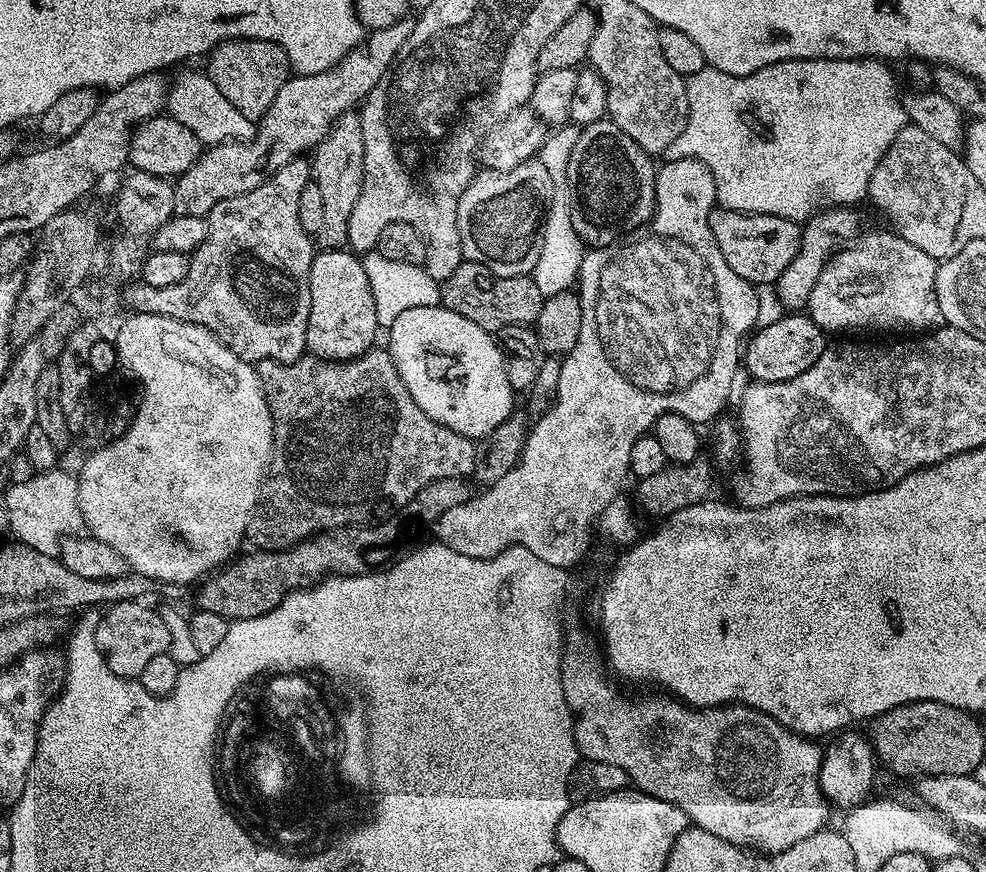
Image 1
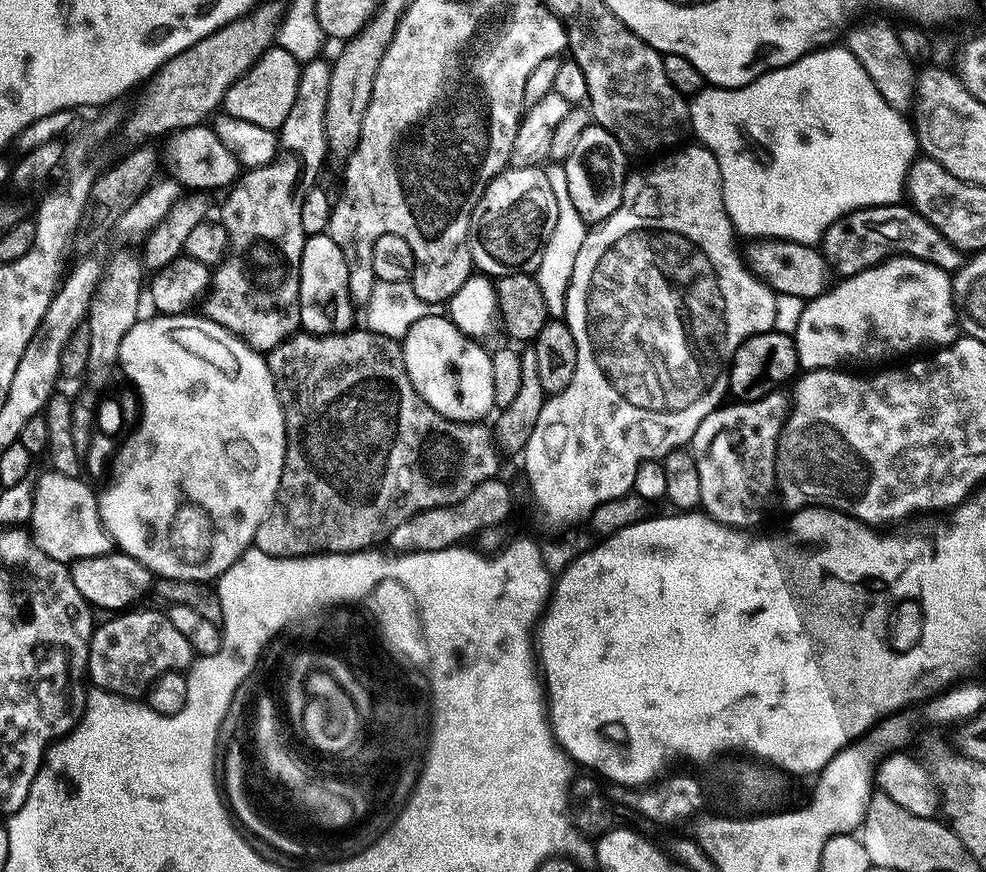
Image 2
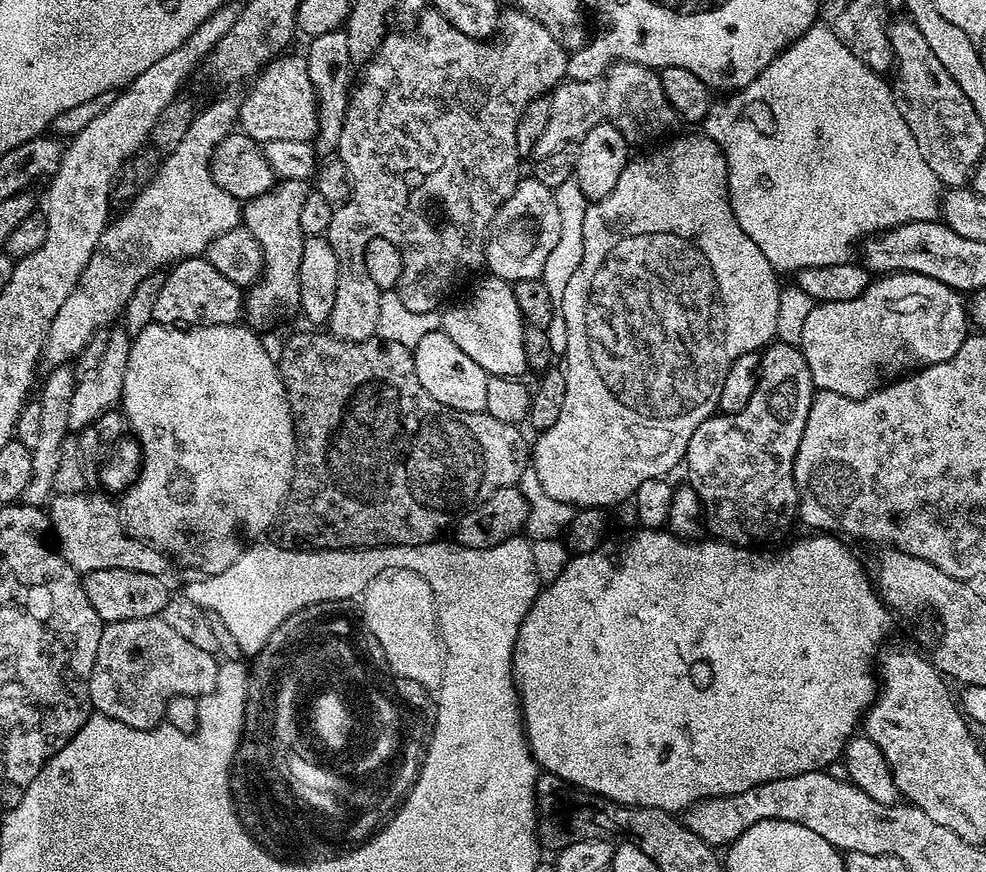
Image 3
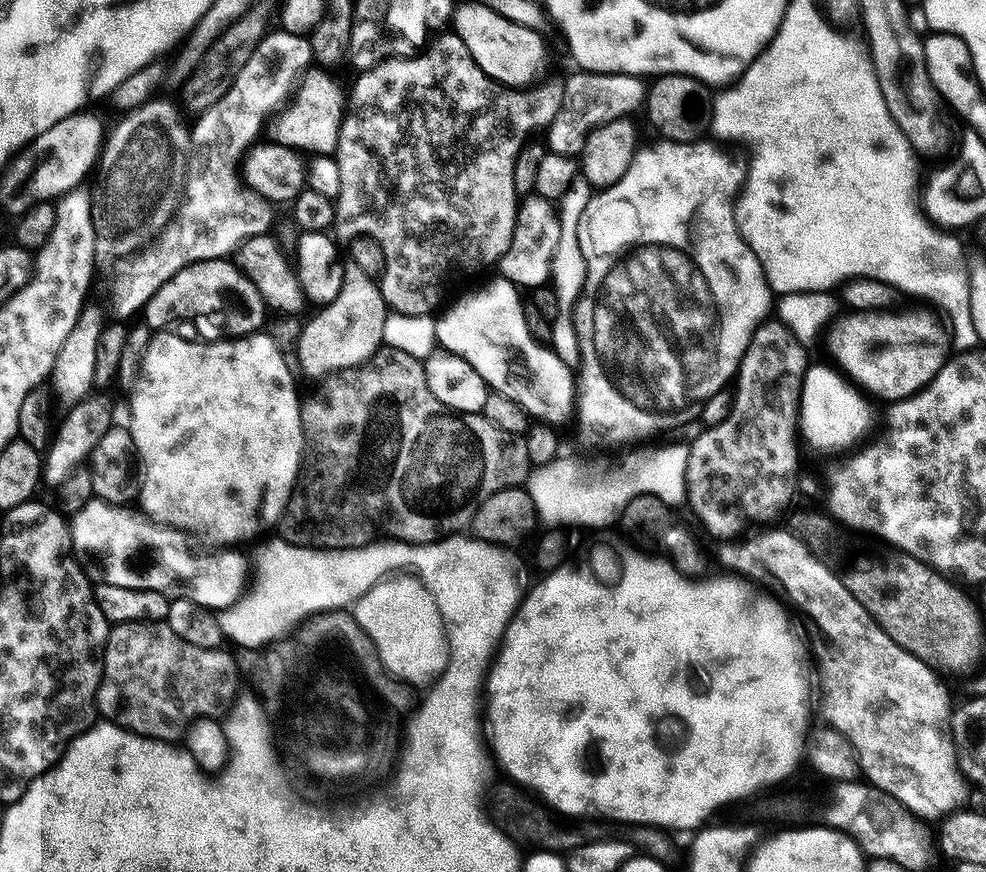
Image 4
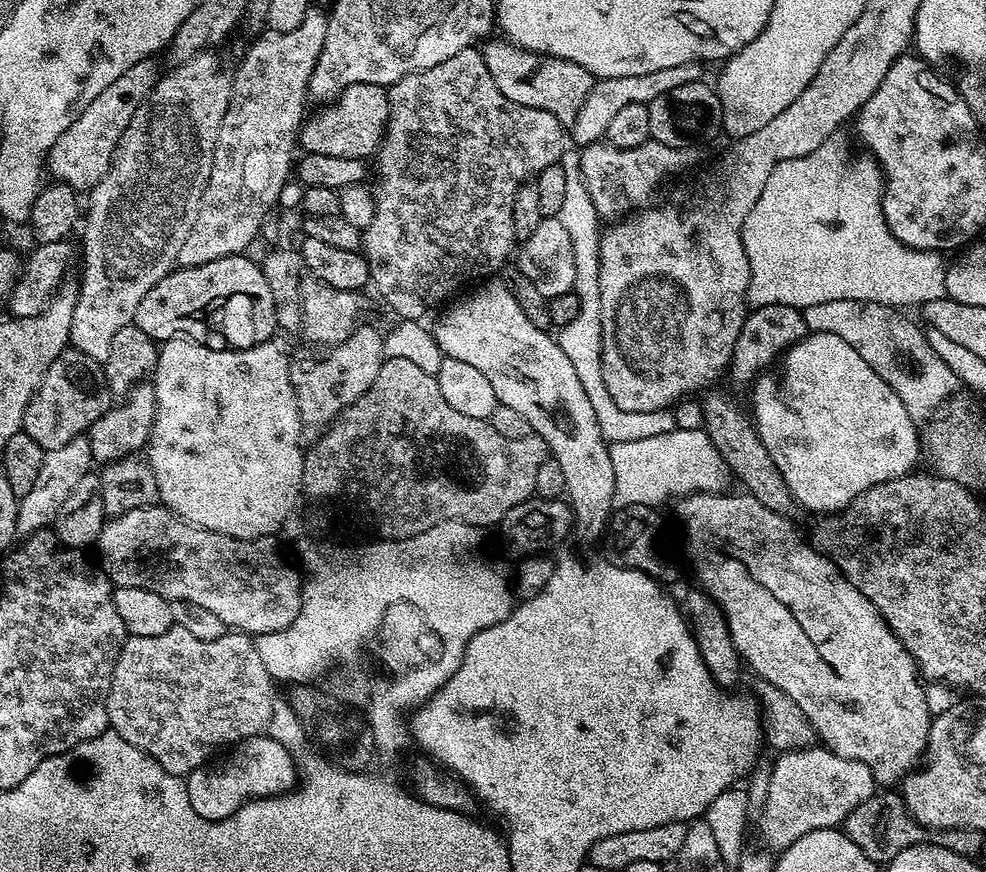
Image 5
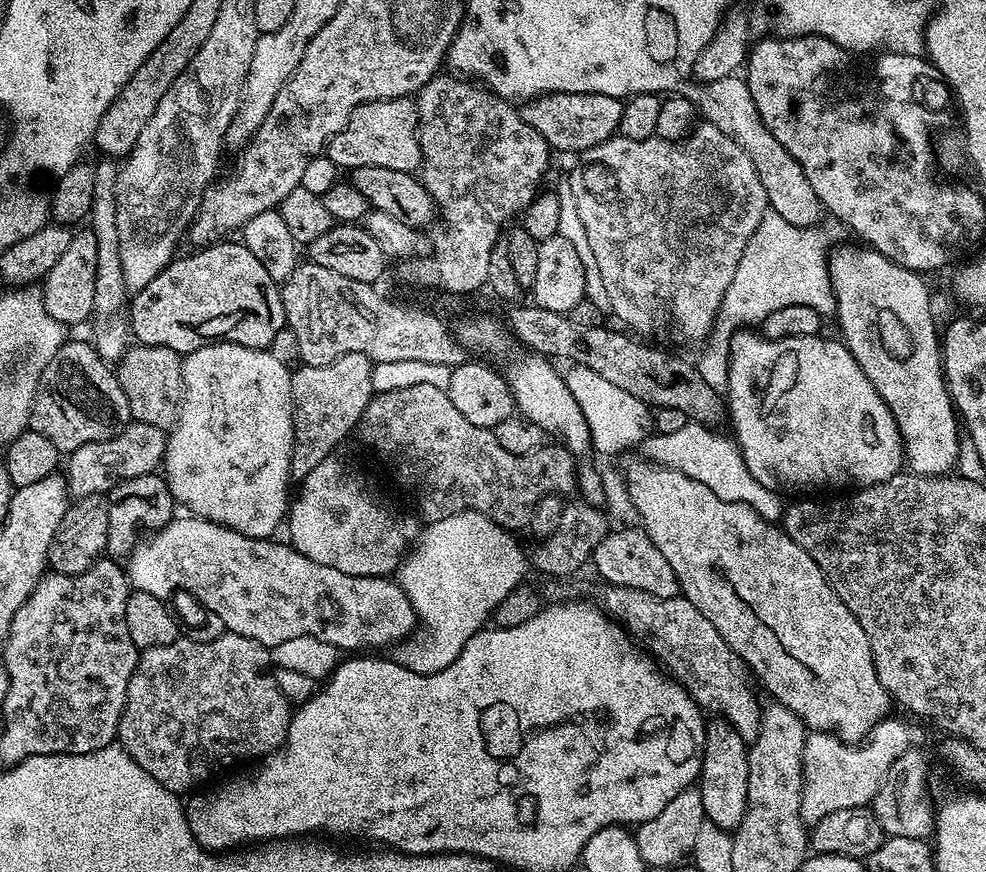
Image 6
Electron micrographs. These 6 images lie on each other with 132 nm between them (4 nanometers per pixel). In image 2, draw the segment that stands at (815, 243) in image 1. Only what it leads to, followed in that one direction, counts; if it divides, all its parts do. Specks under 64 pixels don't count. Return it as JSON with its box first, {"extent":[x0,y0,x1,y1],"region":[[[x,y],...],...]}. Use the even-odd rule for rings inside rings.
{"extent":[820,202,964,278],"region":[[[902,202],[857,208],[841,216],[825,229],[820,252],[827,267],[840,278],[853,276],[900,253],[937,265],[947,272],[956,271],[964,261],[963,253],[946,241],[929,220],[922,218],[911,205]]]}

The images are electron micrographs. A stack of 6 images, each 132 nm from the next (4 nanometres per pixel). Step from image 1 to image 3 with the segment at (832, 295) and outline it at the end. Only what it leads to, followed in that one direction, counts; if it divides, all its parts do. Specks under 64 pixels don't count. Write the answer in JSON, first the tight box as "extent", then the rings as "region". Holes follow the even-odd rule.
{"extent":[798,271,970,400],"region":[[[901,271],[891,272],[873,279],[869,283],[868,289],[862,294],[858,294],[858,298],[850,298],[842,302],[826,302],[825,304],[813,303],[812,309],[806,314],[806,322],[802,322],[802,338],[798,345],[806,358],[806,366],[812,375],[813,385],[821,392],[842,394],[851,400],[864,400],[872,392],[879,392],[885,384],[901,379],[905,374],[912,374],[919,369],[929,368],[938,362],[946,362],[950,358],[954,358],[954,354],[958,354],[958,350],[964,345],[964,339],[970,335],[970,312],[965,301],[963,304],[960,299],[962,296],[959,291],[947,288],[942,282],[935,281],[934,278],[924,277],[920,273]]]}

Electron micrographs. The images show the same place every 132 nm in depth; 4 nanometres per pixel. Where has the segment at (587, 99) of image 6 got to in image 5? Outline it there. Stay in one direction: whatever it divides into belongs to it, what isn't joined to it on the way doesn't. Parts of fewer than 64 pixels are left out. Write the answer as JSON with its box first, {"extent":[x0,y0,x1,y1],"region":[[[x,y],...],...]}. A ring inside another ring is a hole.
{"extent":[482,39,594,126],"region":[[[489,39],[489,44],[482,48],[486,70],[490,70],[494,86],[498,86],[498,90],[502,90],[510,102],[518,102],[518,106],[530,106],[534,110],[544,110],[554,114],[560,124],[570,126],[582,102],[586,102],[590,94],[594,83],[592,73],[569,60],[534,52],[531,48],[520,48],[507,39],[499,39]]]}

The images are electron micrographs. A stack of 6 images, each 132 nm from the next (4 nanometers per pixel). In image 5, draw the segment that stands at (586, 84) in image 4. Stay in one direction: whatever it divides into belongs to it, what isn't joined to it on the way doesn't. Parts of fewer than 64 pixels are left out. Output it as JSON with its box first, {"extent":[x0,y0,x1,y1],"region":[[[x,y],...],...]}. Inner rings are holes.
{"extent":[570,63,702,146],"region":[[[699,63],[683,64],[682,66],[670,66],[670,70],[654,70],[650,74],[623,76],[622,78],[610,78],[609,80],[597,79],[592,85],[586,102],[582,102],[574,122],[570,125],[571,143],[573,140],[576,146],[583,146],[603,141],[610,122],[618,115],[618,110],[623,110],[630,105],[648,105],[654,98],[666,94],[673,88],[699,81],[702,76],[700,67]]]}

